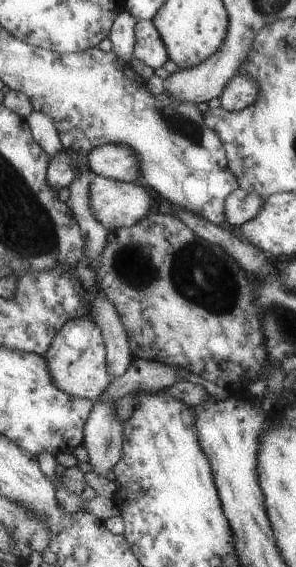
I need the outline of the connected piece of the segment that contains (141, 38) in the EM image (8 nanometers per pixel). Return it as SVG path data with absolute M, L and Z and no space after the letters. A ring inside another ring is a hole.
M142 20L136 25L135 57L146 66L158 69L169 61L167 46L153 20Z

